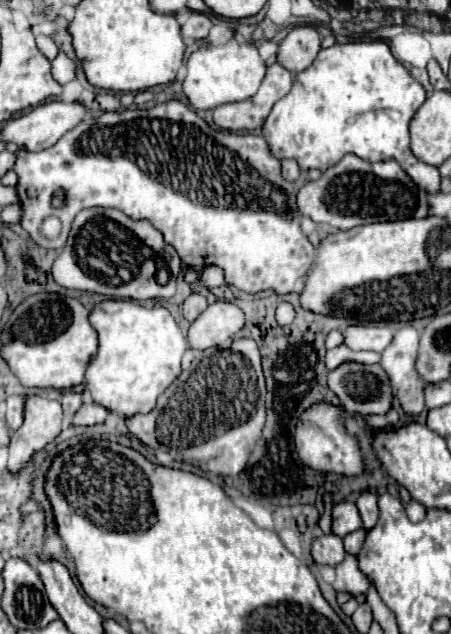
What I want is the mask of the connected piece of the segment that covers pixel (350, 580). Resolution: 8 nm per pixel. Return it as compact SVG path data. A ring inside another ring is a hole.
M346 555L346 559L340 565L336 565L336 581L332 583L332 587L336 591L348 591L352 595L368 591L370 581L368 577L364 577L364 573L360 573L358 559L354 555Z

